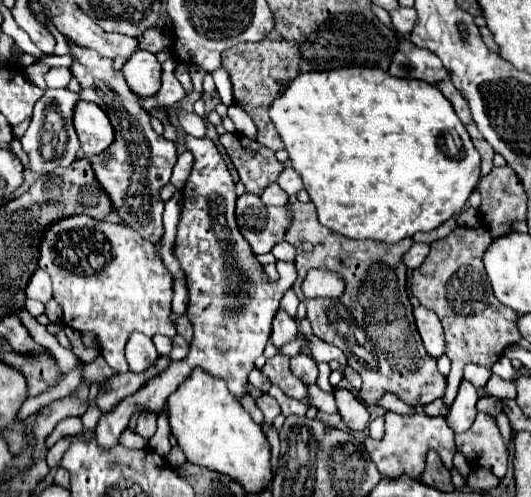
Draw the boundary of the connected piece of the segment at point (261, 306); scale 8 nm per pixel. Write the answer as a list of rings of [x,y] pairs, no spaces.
[[[183,135],[183,141],[195,161],[193,175],[189,175],[183,187],[183,209],[177,225],[173,255],[187,277],[187,317],[193,323],[195,335],[189,355],[183,361],[171,363],[159,377],[147,381],[135,395],[123,399],[109,413],[101,415],[95,429],[95,439],[101,449],[113,449],[119,443],[119,437],[125,431],[129,417],[136,412],[137,405],[143,405],[151,412],[163,411],[171,391],[177,389],[193,367],[201,367],[213,377],[223,379],[233,397],[239,399],[247,391],[245,383],[247,375],[255,367],[255,359],[263,355],[279,301],[297,279],[295,263],[279,261],[279,283],[271,283],[261,263],[255,259],[249,243],[239,233],[235,223],[235,183],[221,153],[217,151],[217,145],[209,137],[197,139]]]

